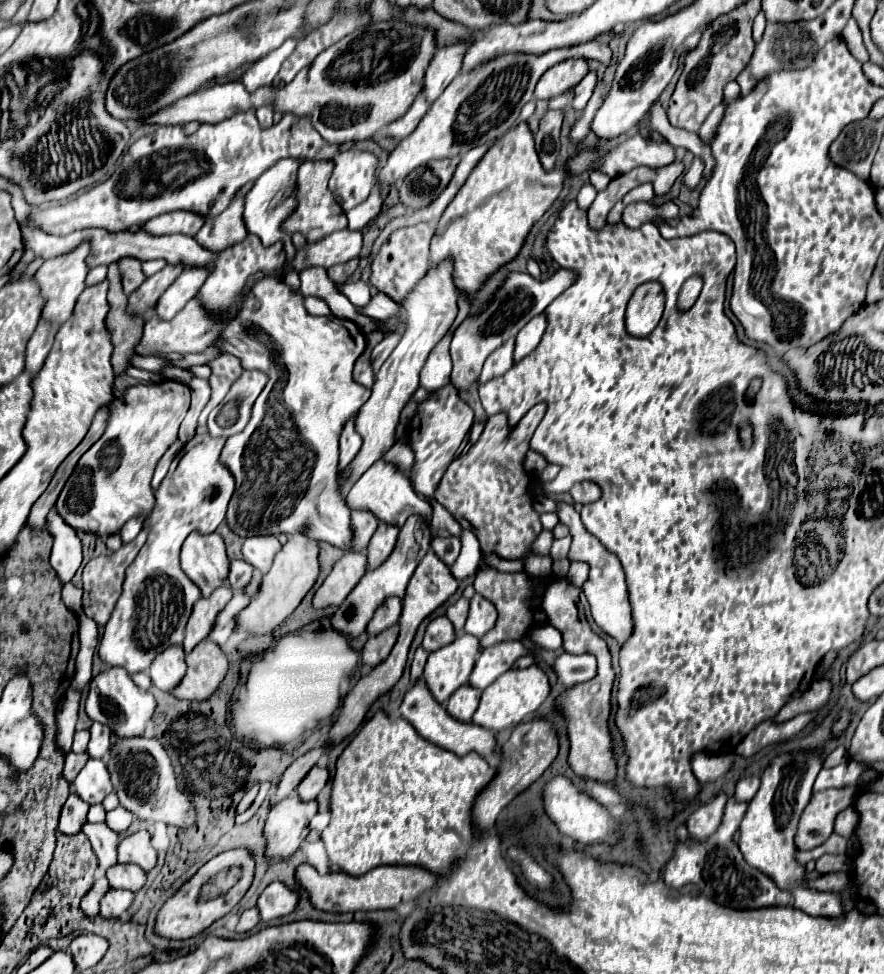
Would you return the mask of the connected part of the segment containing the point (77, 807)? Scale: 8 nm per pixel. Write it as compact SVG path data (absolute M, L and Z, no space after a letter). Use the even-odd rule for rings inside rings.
M70 792L64 808L62 808L62 814L60 814L60 826L58 830L64 832L64 834L78 834L82 830L82 826L86 824L86 814L88 814L88 804L74 792Z

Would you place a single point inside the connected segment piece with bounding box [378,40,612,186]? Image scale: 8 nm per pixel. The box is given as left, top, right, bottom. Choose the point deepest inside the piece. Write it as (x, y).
(478, 107)

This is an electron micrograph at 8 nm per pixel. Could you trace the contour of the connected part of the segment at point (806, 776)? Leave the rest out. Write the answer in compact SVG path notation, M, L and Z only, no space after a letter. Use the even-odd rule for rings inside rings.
M794 750L794 752L782 752L776 758L772 758L760 778L760 788L756 796L748 802L748 810L739 827L738 846L744 860L752 868L758 868L766 876L770 876L780 888L792 892L792 896L796 898L794 900L796 908L812 916L838 918L842 916L842 900L844 898L854 900L856 888L850 884L844 894L810 890L804 886L804 868L794 860L798 852L794 846L798 818L806 808L806 802L810 800L812 784L820 768L822 768L822 750Z

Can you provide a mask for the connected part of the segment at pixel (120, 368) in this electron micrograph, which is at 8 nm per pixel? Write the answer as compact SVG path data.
M116 264L108 266L108 280L110 280L108 330L112 334L112 344L114 344L112 368L114 368L114 376L122 376L130 366L130 358L136 354L134 344L138 344L138 336L142 336L144 318L136 314L128 314L128 296L122 292L120 270Z

